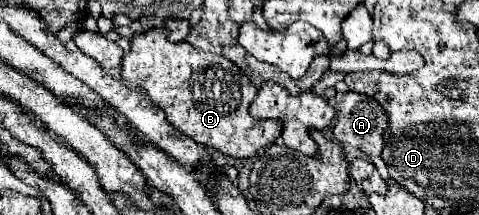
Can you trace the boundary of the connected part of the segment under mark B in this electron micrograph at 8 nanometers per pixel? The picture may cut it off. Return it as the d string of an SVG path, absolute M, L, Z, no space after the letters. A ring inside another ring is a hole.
M166 28L148 30L142 34L134 34L130 40L132 48L122 58L122 78L128 86L142 88L144 94L150 96L150 100L166 112L166 120L178 128L182 134L190 136L194 142L202 146L210 146L222 154L234 156L234 158L248 158L256 154L256 150L272 144L282 134L280 120L256 120L248 114L248 106L252 104L256 96L254 84L244 76L244 72L226 60L220 54L212 52L200 52L192 48L188 42L170 42Z

